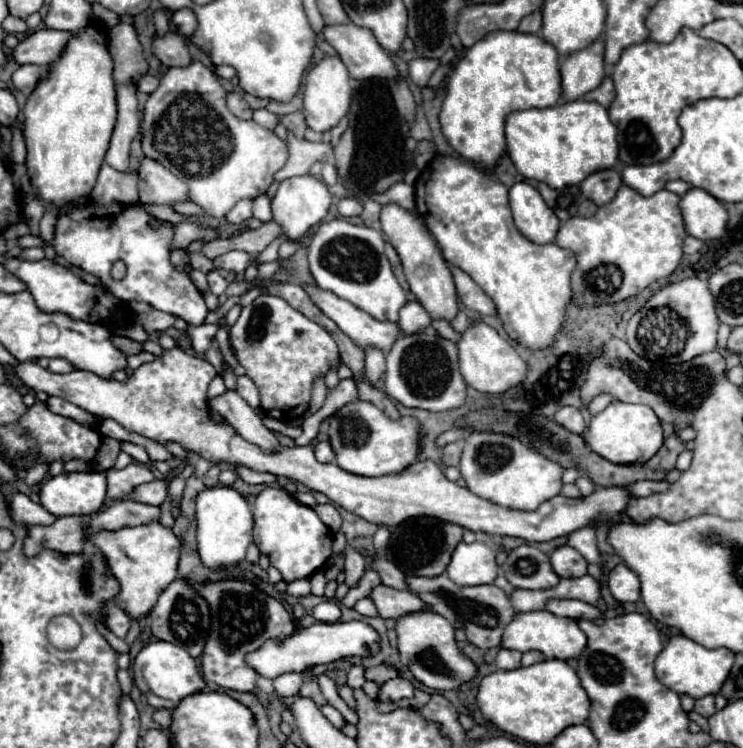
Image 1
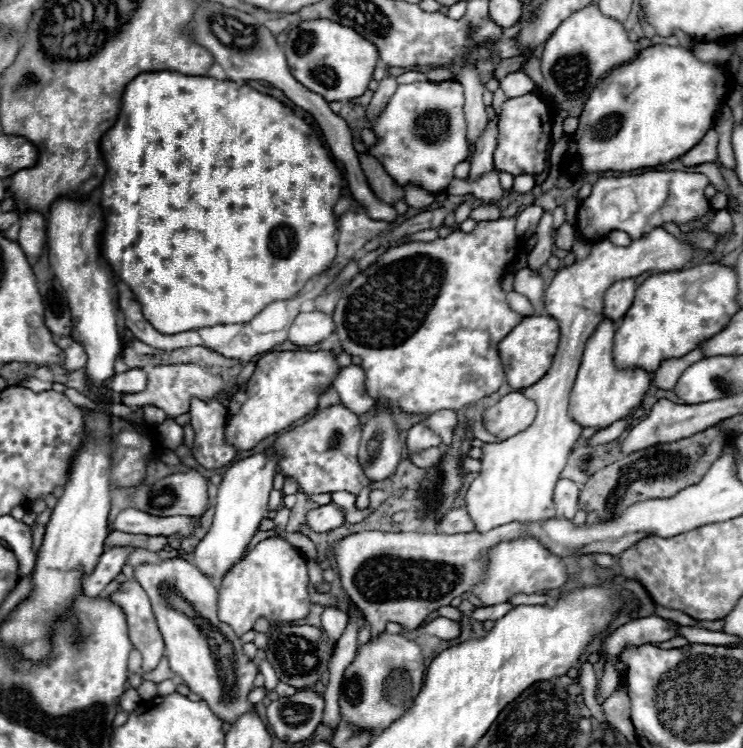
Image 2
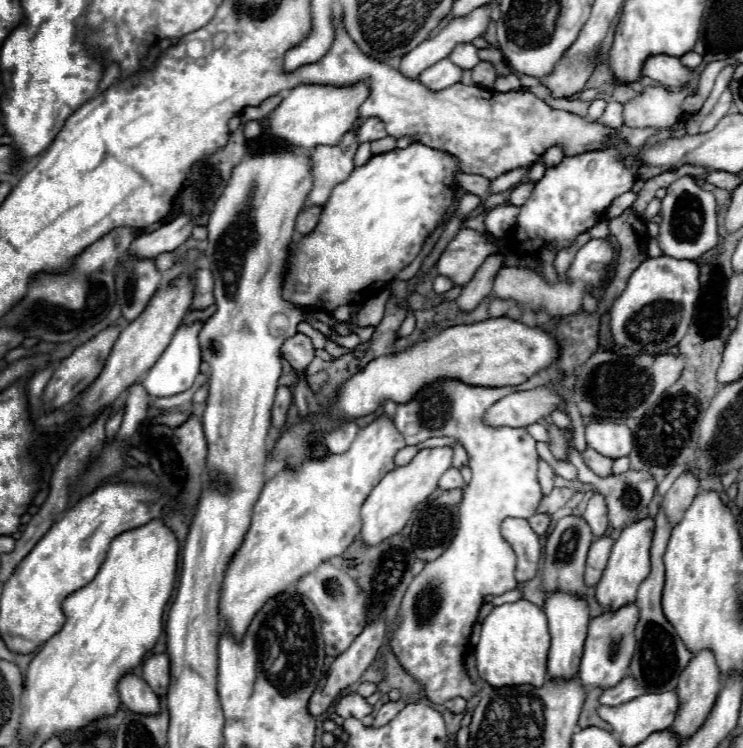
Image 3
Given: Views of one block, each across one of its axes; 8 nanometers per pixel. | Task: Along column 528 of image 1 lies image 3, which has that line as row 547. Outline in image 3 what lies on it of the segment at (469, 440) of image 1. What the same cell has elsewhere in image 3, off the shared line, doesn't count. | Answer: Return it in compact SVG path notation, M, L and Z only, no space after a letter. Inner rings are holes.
M438 380L424 386L410 402L396 406L394 426L408 446L440 436L458 438L468 452L468 466L472 470L472 480L460 502L458 532L448 550L436 560L426 562L424 570L410 582L400 604L402 624L390 642L400 666L424 686L432 704L444 704L458 696L470 700L480 692L464 672L472 626L486 594L504 594L518 584L514 578L516 554L500 536L500 524L504 518L530 518L542 500L536 440L526 428L486 426L484 414L498 398L528 386L532 388L534 384L490 388L468 386L460 380Z

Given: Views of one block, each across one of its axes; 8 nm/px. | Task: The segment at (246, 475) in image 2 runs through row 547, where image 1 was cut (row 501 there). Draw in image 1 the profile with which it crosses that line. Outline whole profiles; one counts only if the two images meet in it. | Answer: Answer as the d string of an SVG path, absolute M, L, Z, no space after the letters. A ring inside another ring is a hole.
M230 486L208 488L200 492L196 500L196 522L198 522L198 528L196 528L198 554L208 568L230 566L244 560L246 548L252 542L254 516L252 516L250 504L240 492L236 492Z

